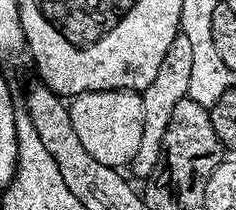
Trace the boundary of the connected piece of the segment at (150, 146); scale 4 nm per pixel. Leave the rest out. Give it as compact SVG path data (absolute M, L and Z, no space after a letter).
M179 32L173 43L169 43L169 51L165 51L165 59L161 59L161 67L157 67L155 78L142 86L143 130L137 155L129 163L132 178L150 178L152 171L157 167L159 156L163 154L163 136L169 127L169 119L173 119L173 107L177 107L177 103L181 103L181 99L187 96L189 79L195 70L195 53L191 49L192 46L193 43L189 43L186 32Z

